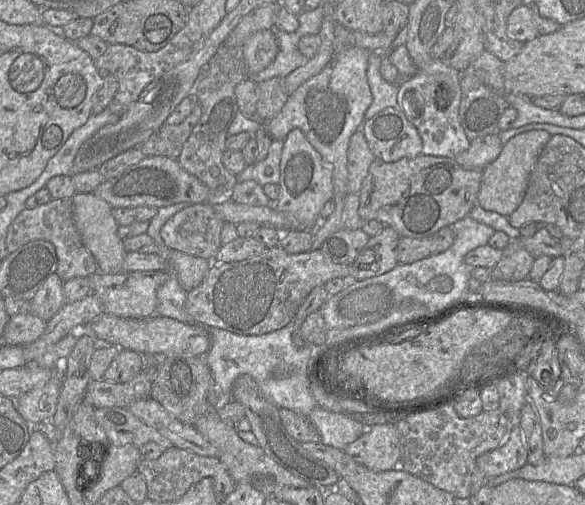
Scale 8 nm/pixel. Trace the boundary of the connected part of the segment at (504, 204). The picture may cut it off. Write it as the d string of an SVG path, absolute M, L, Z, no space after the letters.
M531 130L514 136L503 145L496 160L482 170L476 203L484 210L508 218L521 204L531 170L550 138L545 130Z

